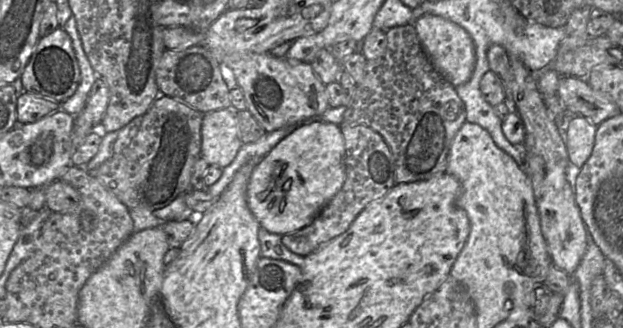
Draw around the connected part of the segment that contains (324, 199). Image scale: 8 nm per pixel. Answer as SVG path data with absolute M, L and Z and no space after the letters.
M320 119L299 124L254 168L247 204L260 226L281 236L310 225L341 190L346 178L345 141L340 126Z

